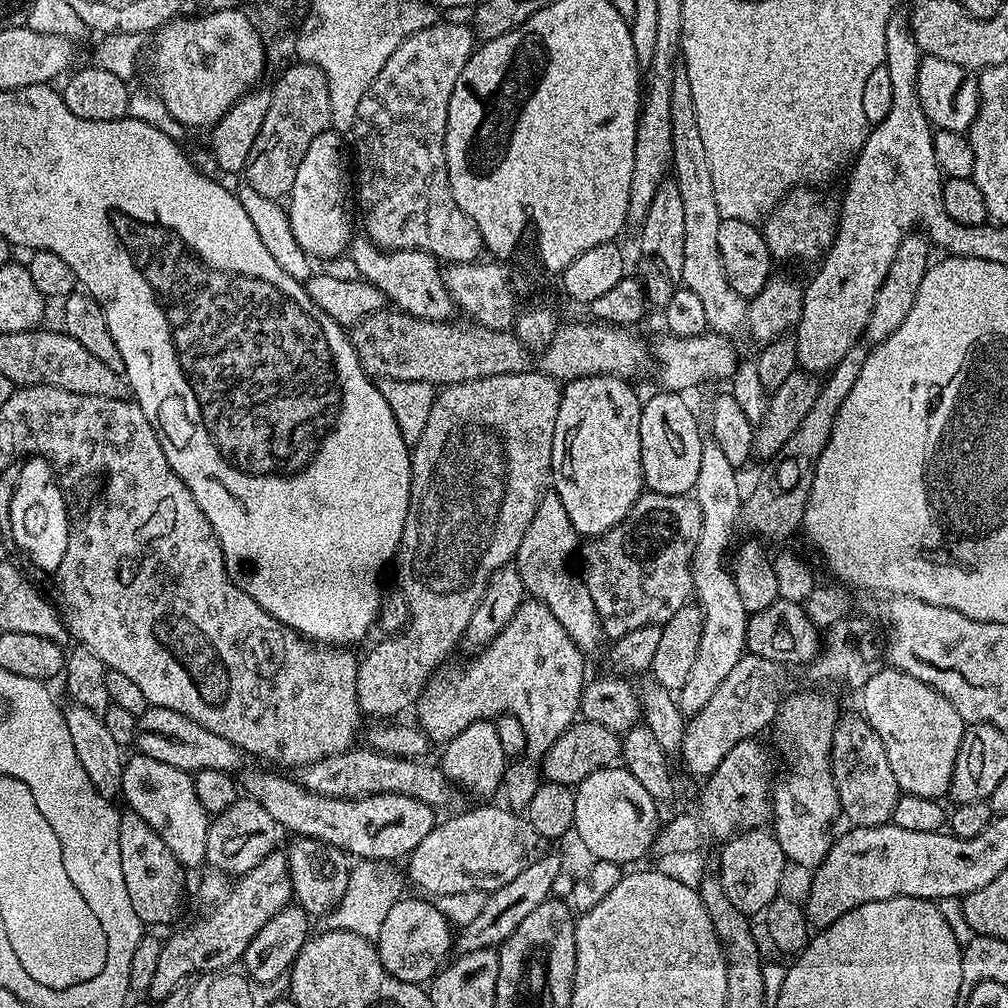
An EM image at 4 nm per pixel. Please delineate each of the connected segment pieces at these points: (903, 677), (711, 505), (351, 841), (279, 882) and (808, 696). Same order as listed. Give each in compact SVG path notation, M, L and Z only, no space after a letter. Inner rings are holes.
M891 666L881 667L880 671L871 676L859 696L864 703L864 719L876 731L878 738L882 738L882 746L886 746L886 758L890 758L890 770L894 770L894 778L901 793L931 800L947 797L954 774L954 762L958 758L958 746L966 727L966 721L960 717L958 710L954 710L952 703L926 682Z
M705 439L702 446L702 466L698 469L698 482L694 499L700 511L698 546L692 555L692 587L694 600L700 610L702 638L698 642L698 654L694 654L694 666L686 674L686 686L678 693L678 703L685 717L691 718L710 702L711 696L726 679L730 670L739 662L748 646L746 630L749 612L742 606L738 586L734 586L732 569L724 564L728 543L732 540L732 527L738 524L742 514L742 491L736 467L722 454L722 446L714 439Z
M260 768L241 771L238 784L243 795L249 800L257 800L266 809L266 814L274 818L277 829L284 831L285 828L295 837L305 836L330 846L338 846L338 850L347 852L352 858L385 862L396 862L399 856L407 858L412 855L418 842L422 842L422 838L426 838L426 834L430 834L430 830L438 823L437 809L416 796L391 792L355 796L352 800L330 798L306 790L297 779L286 777L289 775L276 770L268 771L272 772L263 772Z
M277 850L268 855L254 870L245 872L235 881L232 893L225 895L215 905L209 916L193 922L189 928L173 934L162 943L162 954L158 958L158 970L150 982L146 996L153 1002L159 1002L175 988L185 983L187 976L197 974L220 974L233 966L239 965L244 958L246 946L284 908L293 903L292 882L288 873L288 858L283 851Z
M812 691L816 692L789 695L774 721L780 748L788 759L788 773L775 781L770 793L770 828L788 862L815 870L832 849L832 823L841 815L838 786L832 773L832 739L842 712L836 709L835 698L824 693L827 691Z

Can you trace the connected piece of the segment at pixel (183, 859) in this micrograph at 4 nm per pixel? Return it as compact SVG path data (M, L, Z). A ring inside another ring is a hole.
M132 754L125 759L120 787L122 800L128 803L127 807L136 812L166 842L170 853L188 870L206 861L206 834L210 823L208 811L202 802L198 802L192 778L191 772L154 762L154 758L149 756Z

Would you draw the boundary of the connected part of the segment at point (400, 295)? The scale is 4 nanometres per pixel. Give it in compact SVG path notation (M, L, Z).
M367 238L353 239L350 245L350 257L352 264L357 268L359 279L368 280L382 294L387 301L392 300L397 309L409 312L411 316L426 318L427 320L447 320L453 315L454 303L452 296L444 288L444 274L441 261L431 256L429 252L414 250L402 250L401 252L389 252L377 248Z

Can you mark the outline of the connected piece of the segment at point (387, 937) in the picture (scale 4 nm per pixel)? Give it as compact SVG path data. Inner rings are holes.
M401 898L396 901L394 906L390 906L390 914L386 914L386 922L382 922L382 934L378 941L382 966L386 966L388 973L399 980L418 985L431 981L445 961L449 959L448 951L451 953L454 948L454 928L448 917L443 916L437 910L435 903L429 902L427 899L424 900Z

